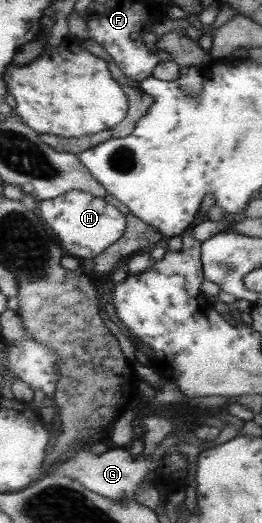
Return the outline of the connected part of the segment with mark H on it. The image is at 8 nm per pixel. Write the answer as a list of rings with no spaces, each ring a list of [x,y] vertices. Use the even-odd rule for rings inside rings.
[[[73,190],[55,199],[43,200],[38,211],[43,214],[44,221],[59,234],[69,255],[79,255],[83,259],[99,258],[99,255],[109,250],[126,234],[128,228],[128,215],[119,207],[105,201],[105,198],[81,190]]]

